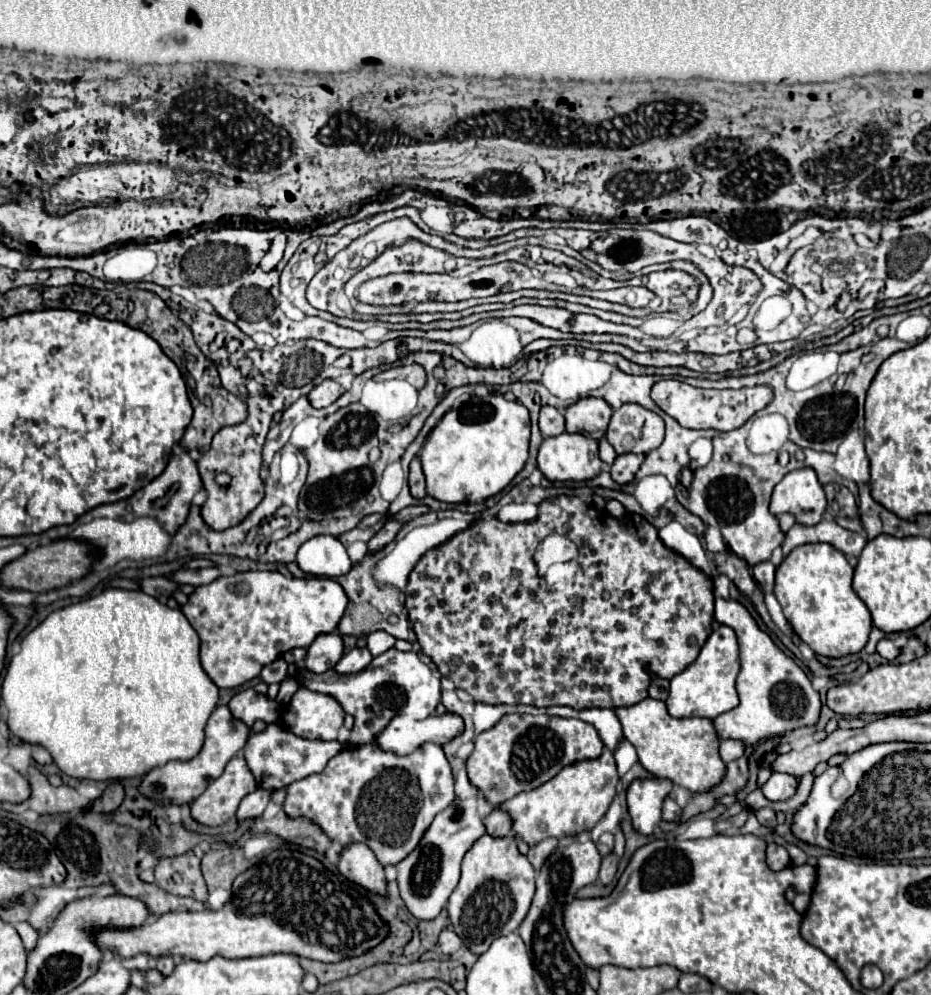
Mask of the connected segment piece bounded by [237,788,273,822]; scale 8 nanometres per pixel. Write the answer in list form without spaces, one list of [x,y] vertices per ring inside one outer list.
[[[257,788],[253,794],[247,794],[241,804],[239,804],[239,810],[237,810],[237,818],[239,822],[241,820],[249,820],[249,818],[257,818],[263,814],[263,810],[267,808],[269,804],[269,798],[271,798],[271,790],[261,790]]]

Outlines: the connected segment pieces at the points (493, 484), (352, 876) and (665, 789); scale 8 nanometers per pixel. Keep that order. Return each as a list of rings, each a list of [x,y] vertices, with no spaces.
[[[491,392],[487,396],[475,396],[471,394],[467,402],[463,402],[459,408],[451,408],[443,418],[441,422],[431,430],[431,434],[427,436],[423,448],[421,448],[421,454],[419,454],[419,460],[421,460],[421,466],[423,466],[423,472],[425,472],[425,478],[427,478],[427,494],[441,500],[441,502],[451,502],[451,504],[459,504],[459,502],[483,502],[495,494],[499,494],[525,466],[527,462],[527,452],[529,452],[529,412],[525,410],[525,406],[521,406],[521,402],[517,400],[505,400],[503,394],[499,392]]]
[[[355,842],[353,846],[345,846],[339,854],[339,870],[347,880],[371,892],[385,894],[383,866],[377,862],[369,846],[361,842]]]
[[[637,778],[631,782],[627,788],[627,806],[637,832],[651,834],[653,826],[661,822],[661,804],[671,788],[673,782],[667,778]]]

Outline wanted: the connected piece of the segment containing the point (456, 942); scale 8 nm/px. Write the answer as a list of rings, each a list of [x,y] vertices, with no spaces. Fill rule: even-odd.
[[[445,928],[445,930],[441,932],[441,936],[439,936],[439,948],[441,948],[441,952],[443,952],[445,956],[457,954],[457,952],[461,950],[461,946],[463,946],[463,942],[461,942],[461,938],[459,938],[453,930]]]

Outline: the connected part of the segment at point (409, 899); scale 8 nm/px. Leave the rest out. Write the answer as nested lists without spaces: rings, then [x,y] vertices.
[[[455,798],[451,806],[447,806],[441,814],[437,814],[437,818],[433,818],[419,846],[397,864],[399,892],[409,912],[415,918],[433,920],[439,916],[439,912],[443,910],[445,902],[449,900],[451,892],[459,882],[459,866],[465,852],[483,834],[485,834],[485,824],[477,812],[477,798],[467,798],[467,800]]]

